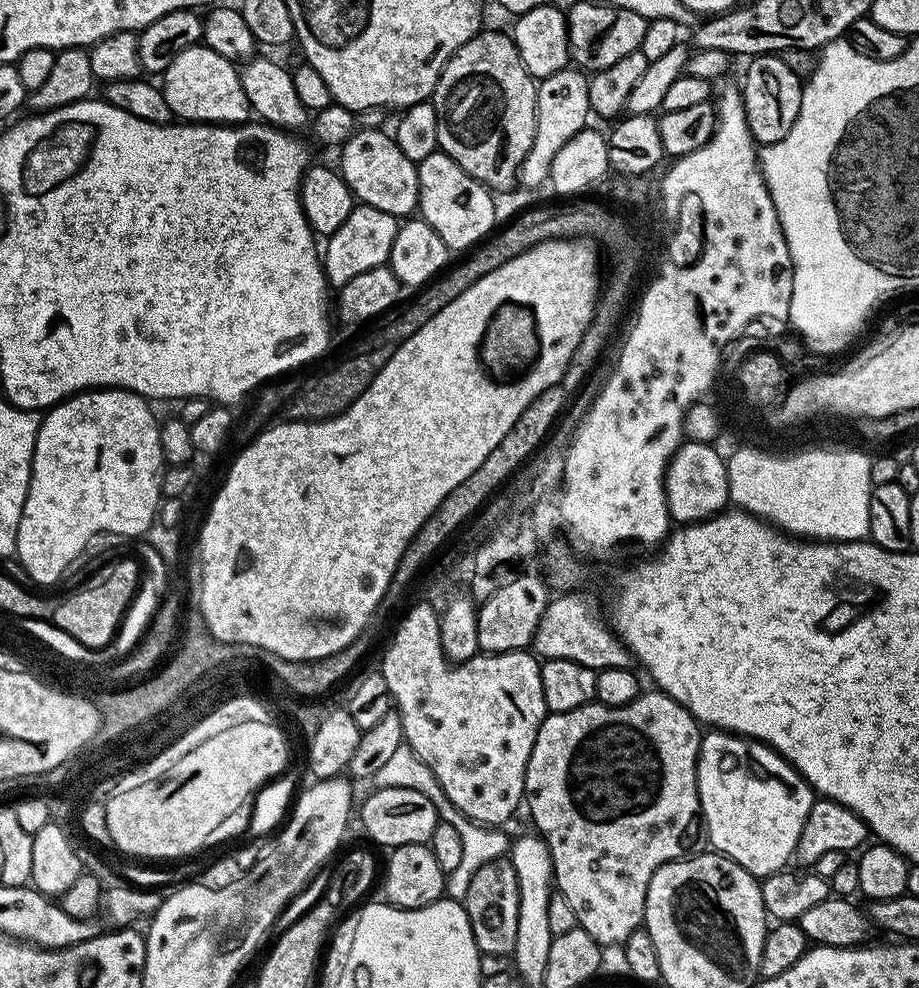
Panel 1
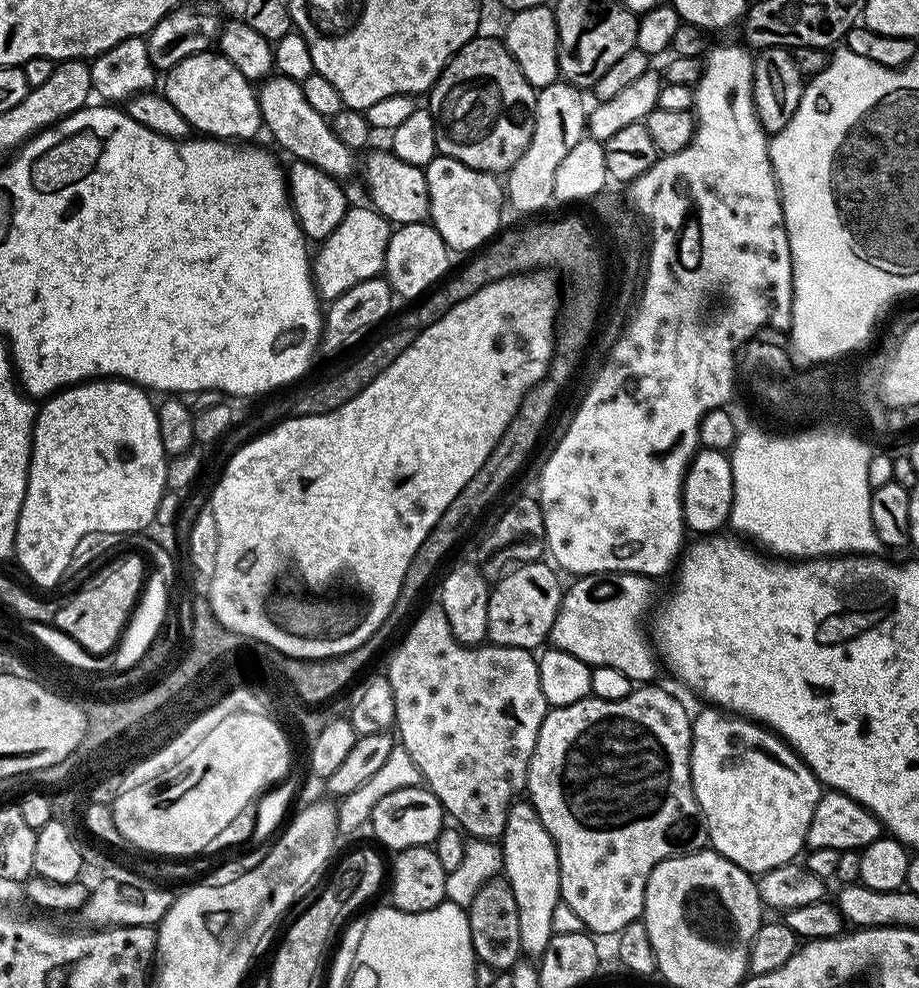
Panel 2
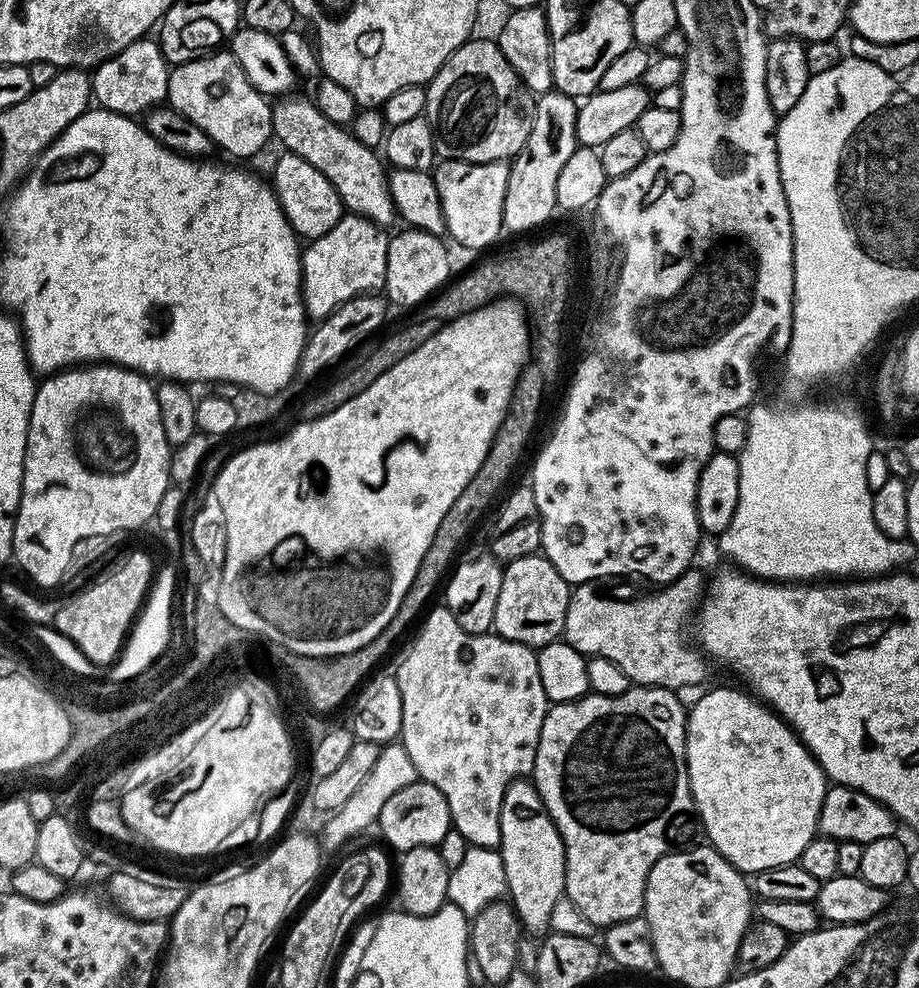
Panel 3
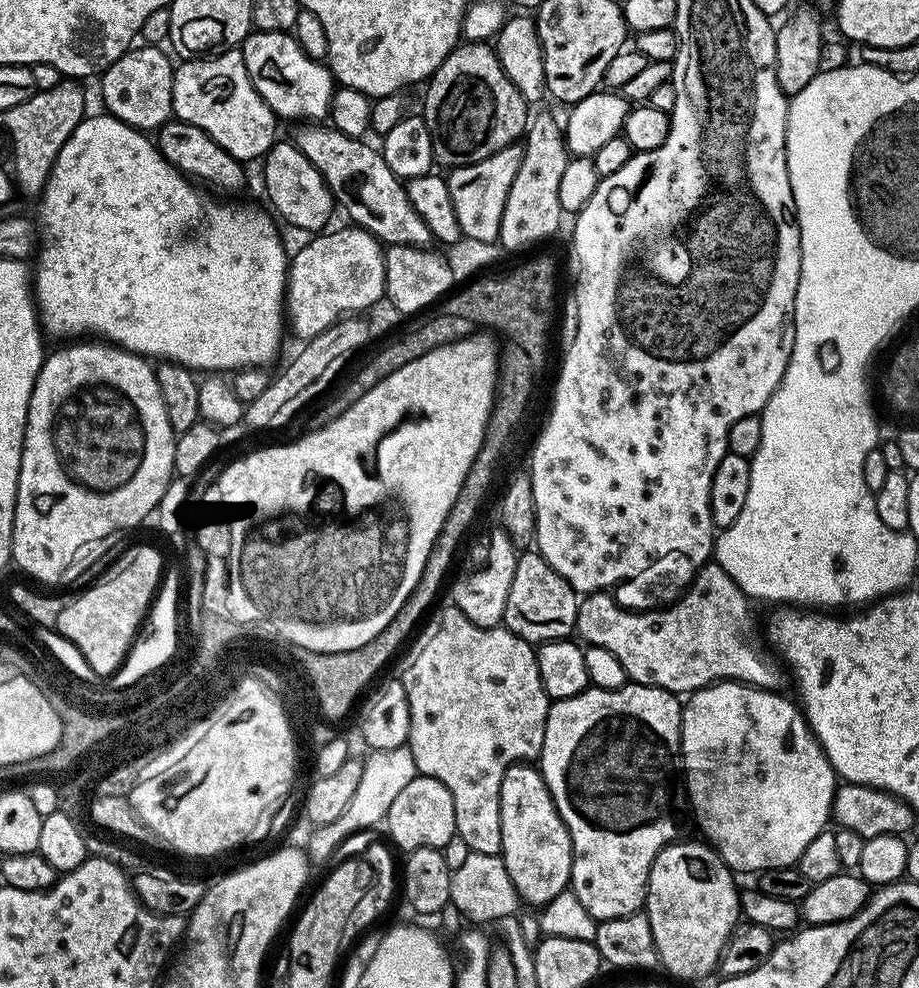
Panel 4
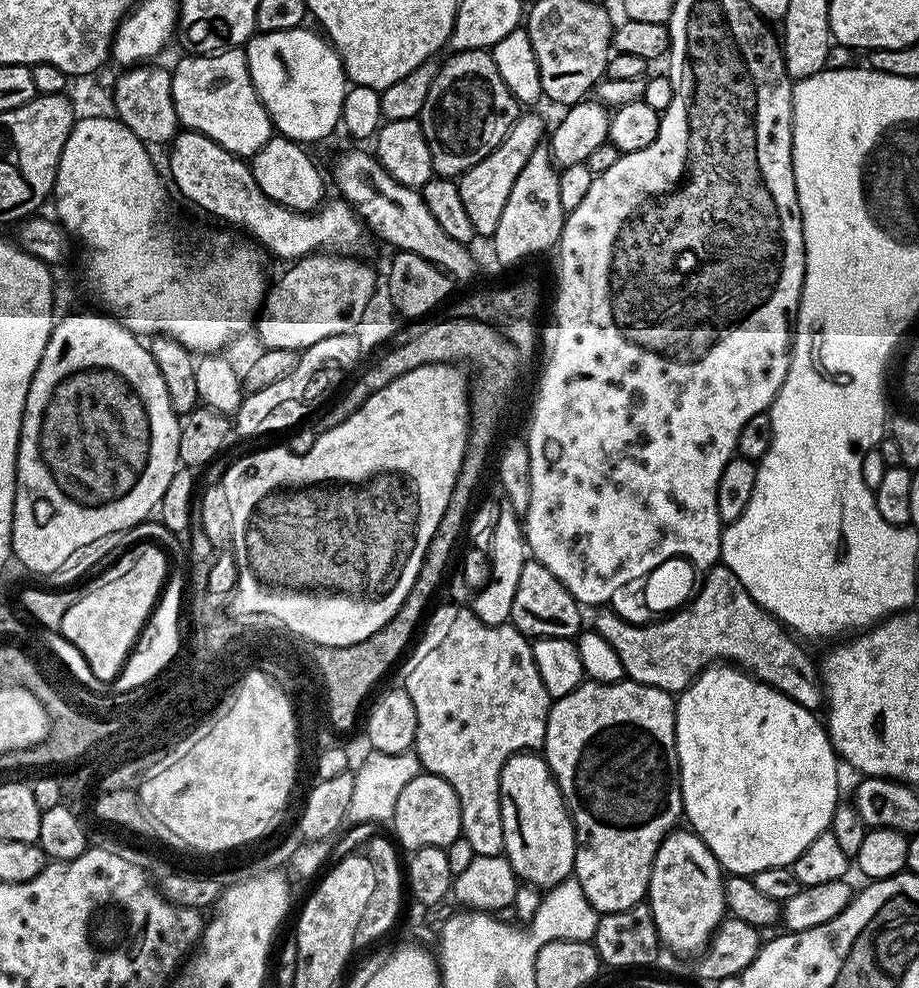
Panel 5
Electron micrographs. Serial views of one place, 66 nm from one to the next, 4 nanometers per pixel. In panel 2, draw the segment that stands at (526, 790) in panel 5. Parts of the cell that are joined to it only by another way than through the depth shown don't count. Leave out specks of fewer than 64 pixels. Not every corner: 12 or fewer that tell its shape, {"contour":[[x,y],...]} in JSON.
{"contour":[[527,802],[508,810],[503,879],[538,958],[556,932],[558,850]]}

